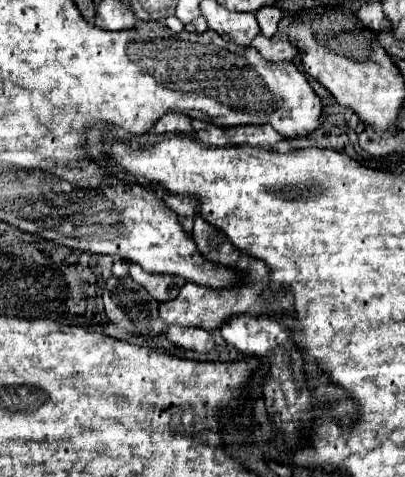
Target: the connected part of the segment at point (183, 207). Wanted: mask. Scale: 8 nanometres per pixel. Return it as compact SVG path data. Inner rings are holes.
M163 191L161 201L177 213L183 231L185 233L191 233L193 231L193 219L195 219L195 207L197 207L195 199L185 197L185 195L171 195L171 193Z

